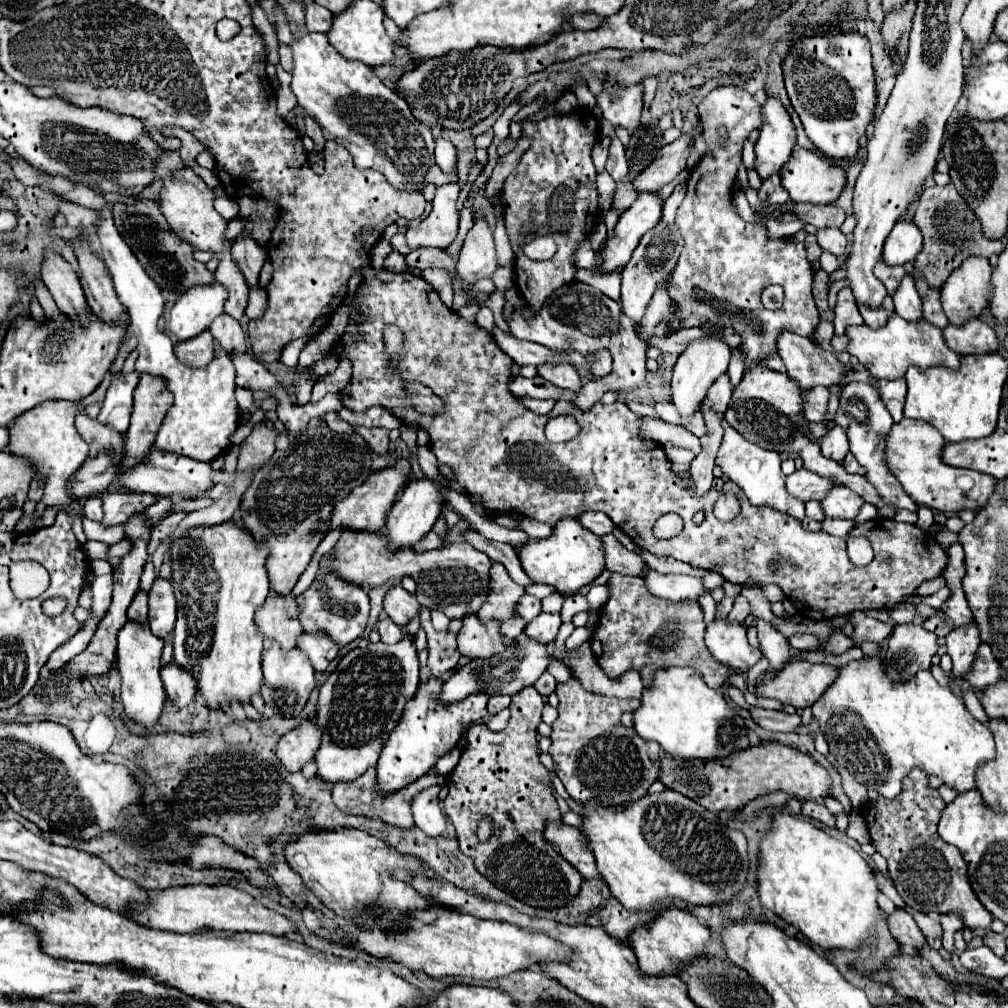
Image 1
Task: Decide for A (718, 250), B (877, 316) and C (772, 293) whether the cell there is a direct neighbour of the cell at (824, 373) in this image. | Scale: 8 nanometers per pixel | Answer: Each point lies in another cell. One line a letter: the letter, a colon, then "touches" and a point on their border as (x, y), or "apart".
A: touches (788, 331)
B: apart
C: apart

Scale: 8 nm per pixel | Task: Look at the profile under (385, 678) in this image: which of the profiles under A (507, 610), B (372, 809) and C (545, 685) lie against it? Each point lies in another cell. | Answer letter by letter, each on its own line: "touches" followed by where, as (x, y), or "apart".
A: apart
B: touches (354, 779)
C: apart

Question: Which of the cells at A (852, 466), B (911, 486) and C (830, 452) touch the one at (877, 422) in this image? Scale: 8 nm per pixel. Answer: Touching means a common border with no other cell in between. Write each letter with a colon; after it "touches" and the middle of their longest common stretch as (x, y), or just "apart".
A: touches (859, 462)
B: touches (892, 473)
C: touches (846, 436)

